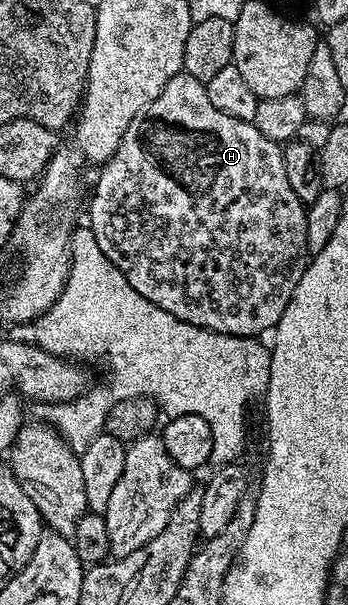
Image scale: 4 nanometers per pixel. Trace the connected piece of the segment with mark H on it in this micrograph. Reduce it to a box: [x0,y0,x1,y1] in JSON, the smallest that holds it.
[88,73,308,337]

